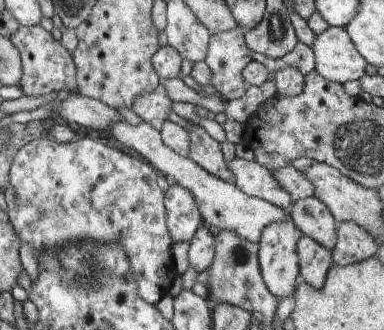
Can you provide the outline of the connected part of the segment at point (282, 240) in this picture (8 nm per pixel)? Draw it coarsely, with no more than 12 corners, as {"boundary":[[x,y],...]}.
{"boundary":[[291,218],[259,241],[260,271],[277,298],[295,293],[302,235]]}

